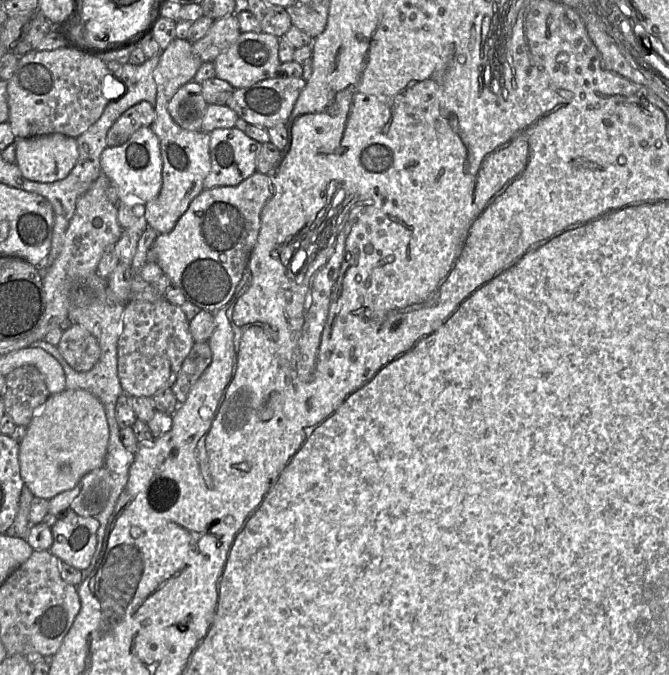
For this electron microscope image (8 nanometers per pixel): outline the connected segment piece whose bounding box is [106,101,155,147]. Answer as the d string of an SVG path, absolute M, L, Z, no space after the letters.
M142 101L126 110L111 126L106 136L108 147L124 144L141 127L150 127L155 117L155 108Z

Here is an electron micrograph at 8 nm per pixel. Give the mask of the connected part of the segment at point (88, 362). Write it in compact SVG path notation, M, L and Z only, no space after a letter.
M78 323L63 332L56 347L69 366L78 372L90 370L100 357L97 339Z

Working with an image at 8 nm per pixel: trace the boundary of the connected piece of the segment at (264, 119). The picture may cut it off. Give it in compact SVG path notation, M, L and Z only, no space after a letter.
M277 75L254 83L249 87L236 88L226 105L248 124L268 129L278 124L286 124L293 107L305 88L307 81L302 77L287 77Z

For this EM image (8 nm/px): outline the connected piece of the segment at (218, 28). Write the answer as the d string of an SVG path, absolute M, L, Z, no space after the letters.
M236 14L213 21L207 34L192 44L194 53L203 62L214 62L241 34Z

